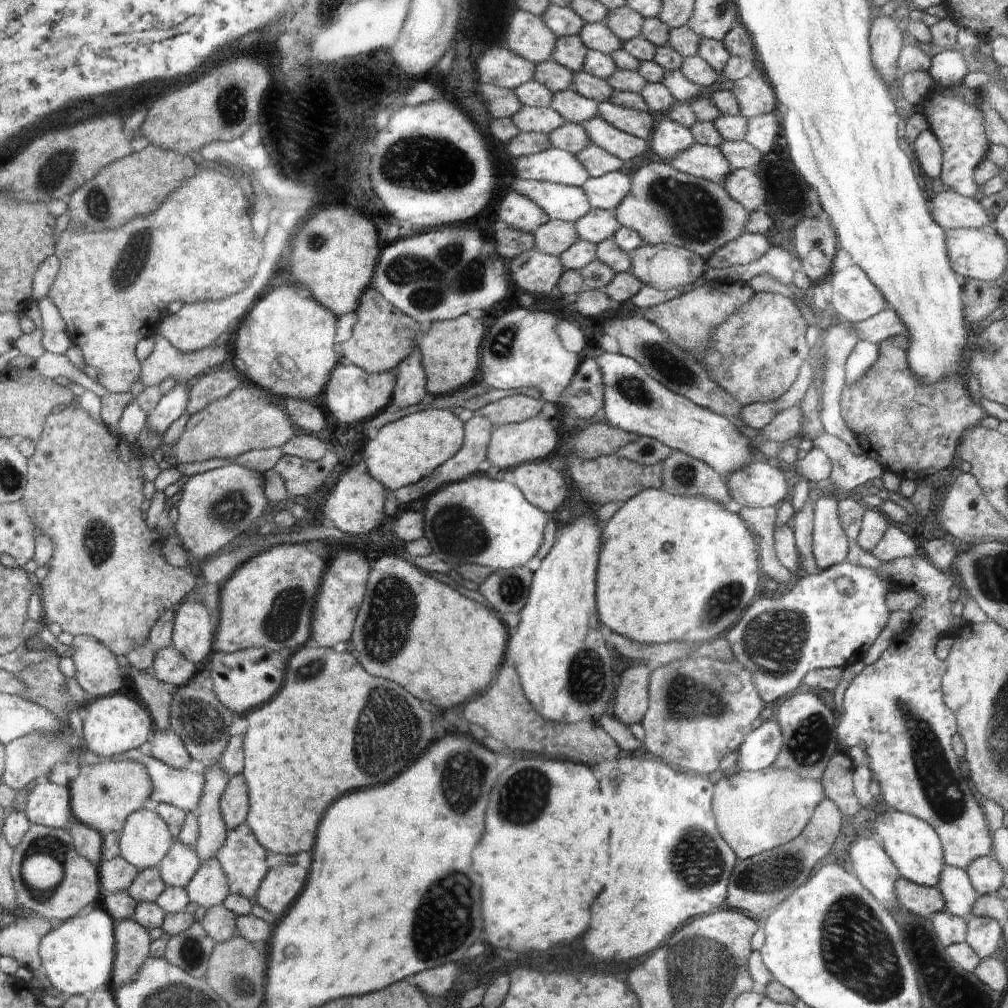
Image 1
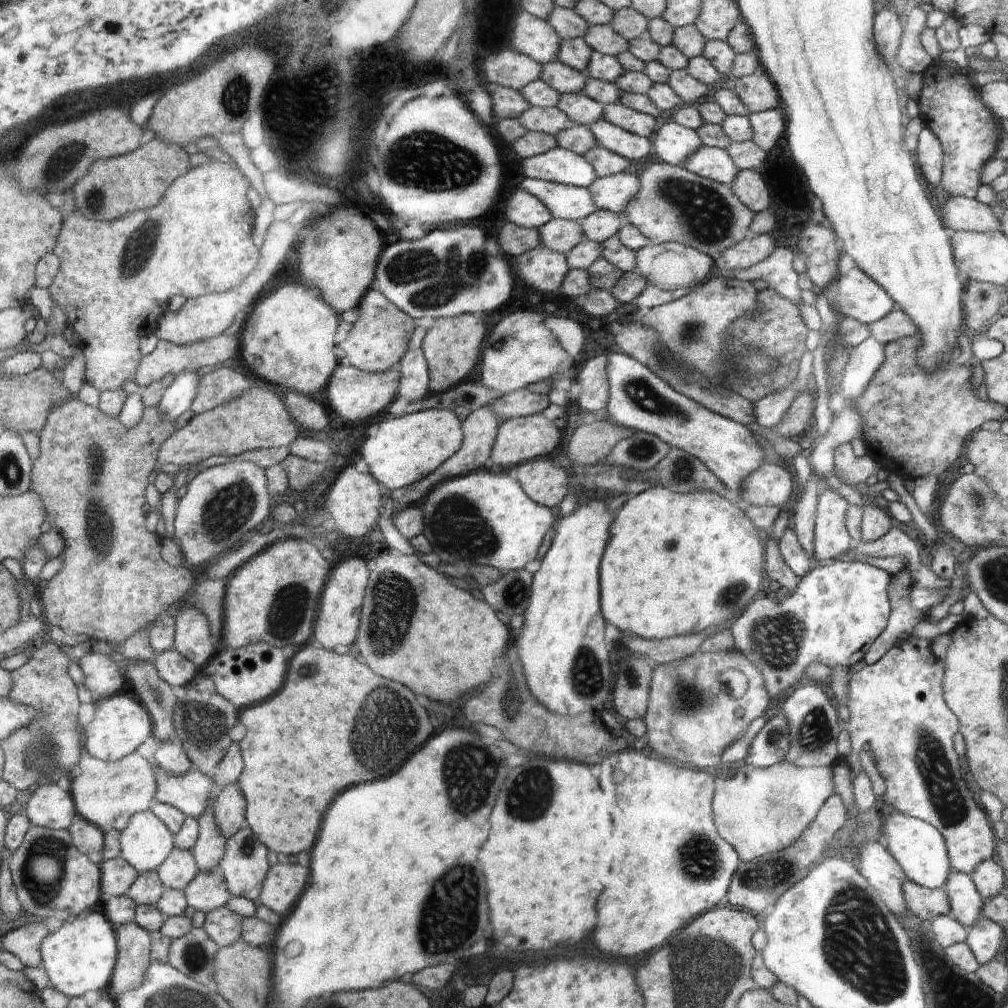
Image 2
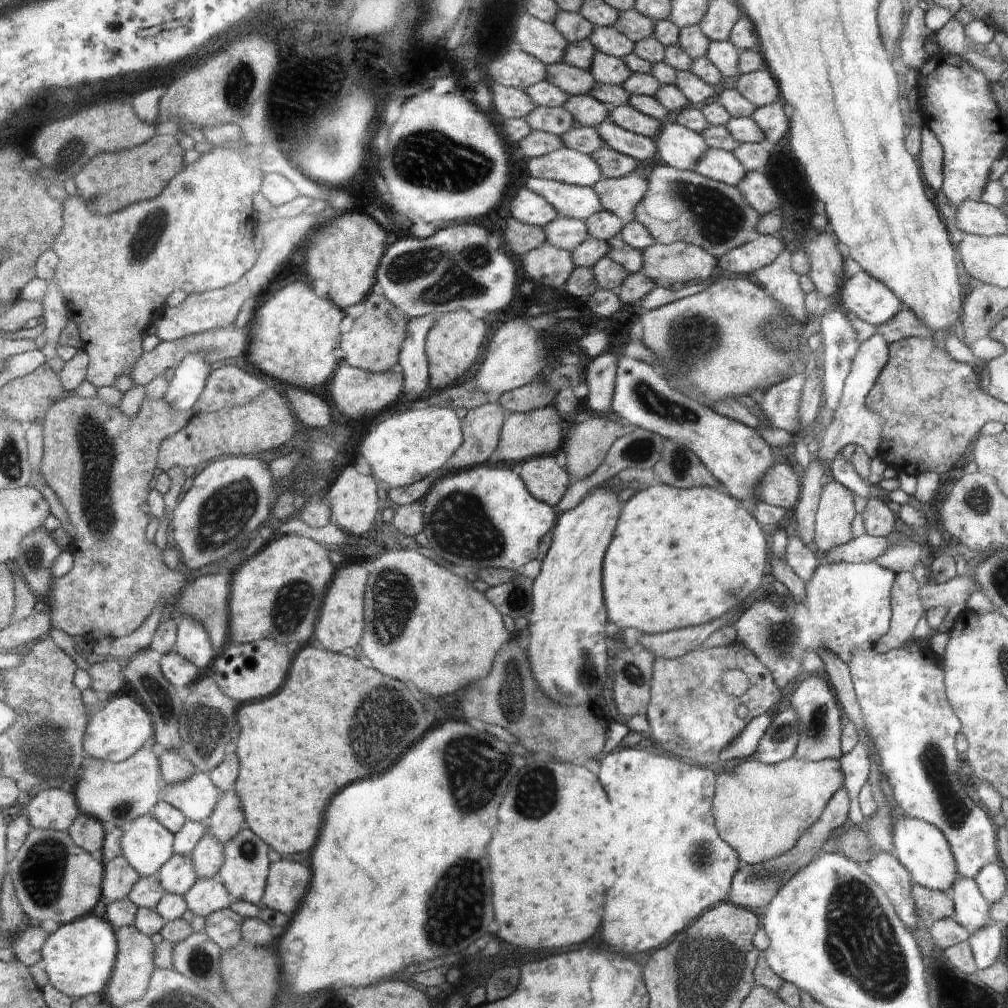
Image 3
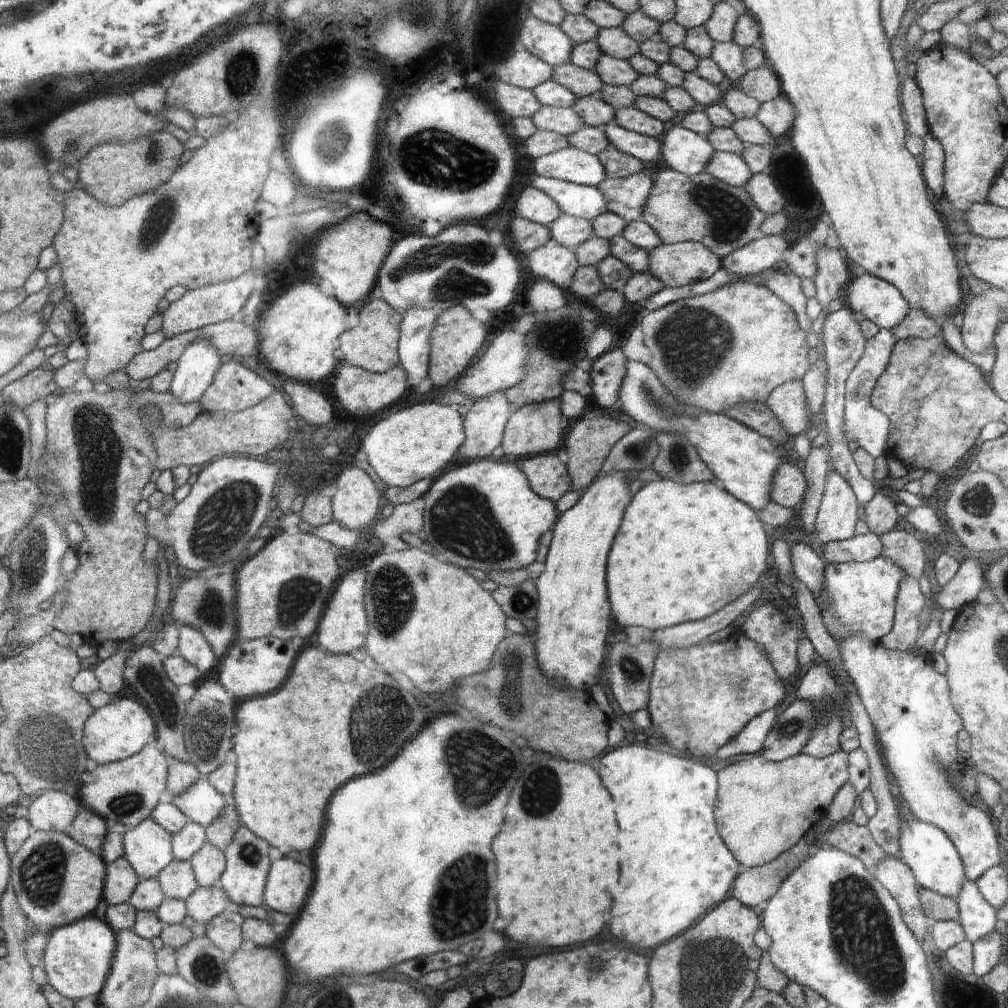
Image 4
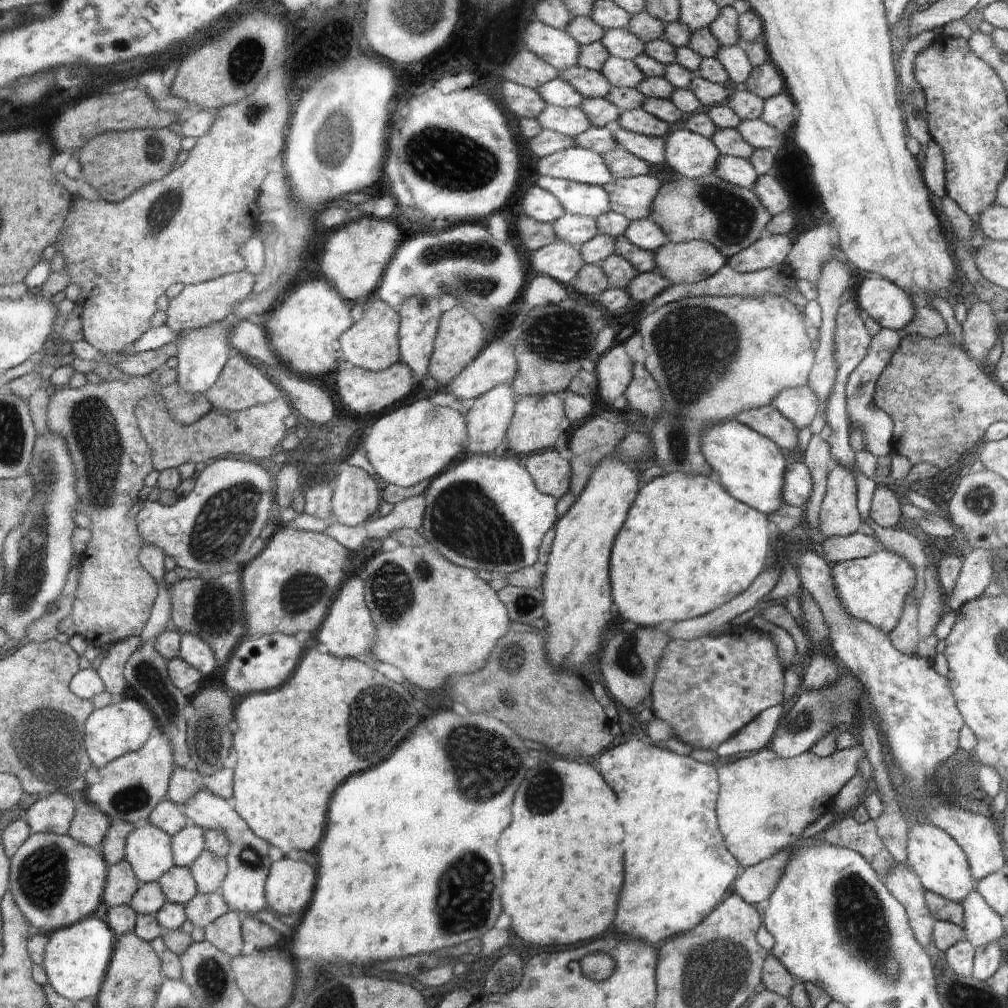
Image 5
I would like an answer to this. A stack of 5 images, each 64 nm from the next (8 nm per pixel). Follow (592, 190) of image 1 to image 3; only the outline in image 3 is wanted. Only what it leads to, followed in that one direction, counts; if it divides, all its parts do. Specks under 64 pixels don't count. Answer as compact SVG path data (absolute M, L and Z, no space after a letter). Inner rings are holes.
M630 173L620 178L601 178L593 187L604 211L619 215L624 223L635 220L634 209L647 192L647 178Z

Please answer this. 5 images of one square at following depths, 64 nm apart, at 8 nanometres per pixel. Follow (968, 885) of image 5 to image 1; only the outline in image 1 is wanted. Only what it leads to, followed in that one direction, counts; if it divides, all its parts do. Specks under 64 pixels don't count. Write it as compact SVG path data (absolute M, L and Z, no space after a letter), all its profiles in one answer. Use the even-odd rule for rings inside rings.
M889 808L877 816L873 834L895 862L900 877L927 887L936 887L939 884L946 863L943 859L942 840L931 823L916 815Z

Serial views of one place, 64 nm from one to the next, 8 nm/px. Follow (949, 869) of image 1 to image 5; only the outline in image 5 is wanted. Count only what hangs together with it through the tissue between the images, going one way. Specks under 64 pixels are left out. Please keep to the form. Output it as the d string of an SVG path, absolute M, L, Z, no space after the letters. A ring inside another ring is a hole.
M972 889L961 902L963 906L963 931L966 939L974 948L988 944L1004 934L1004 920L982 895Z

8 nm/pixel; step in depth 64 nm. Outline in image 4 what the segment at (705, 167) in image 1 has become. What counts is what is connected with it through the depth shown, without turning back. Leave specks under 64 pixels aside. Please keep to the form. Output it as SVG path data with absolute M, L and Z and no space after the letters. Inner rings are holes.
M726 151L712 153L704 172L735 187L743 187L753 175L740 155Z

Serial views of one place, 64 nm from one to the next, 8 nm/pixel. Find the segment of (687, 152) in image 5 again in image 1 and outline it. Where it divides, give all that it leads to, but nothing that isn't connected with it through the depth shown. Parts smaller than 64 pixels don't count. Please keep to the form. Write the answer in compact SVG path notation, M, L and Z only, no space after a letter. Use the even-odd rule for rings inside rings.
M661 120L654 126L650 148L662 159L673 157L690 148L695 142L695 135L688 127L672 120Z

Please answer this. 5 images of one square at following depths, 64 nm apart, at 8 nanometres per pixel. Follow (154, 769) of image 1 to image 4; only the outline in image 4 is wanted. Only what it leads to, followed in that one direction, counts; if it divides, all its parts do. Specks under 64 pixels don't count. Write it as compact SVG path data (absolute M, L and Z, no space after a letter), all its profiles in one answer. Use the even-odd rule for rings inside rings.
M209 775L202 776L197 783L188 787L188 790L172 799L172 802L176 803L190 820L204 826L212 824L212 821L223 815L229 804L228 798L214 786Z

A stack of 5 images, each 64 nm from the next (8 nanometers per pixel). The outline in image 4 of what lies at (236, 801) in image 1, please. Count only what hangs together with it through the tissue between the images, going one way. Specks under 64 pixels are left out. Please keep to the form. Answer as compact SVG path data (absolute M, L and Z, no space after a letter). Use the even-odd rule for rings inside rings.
M234 794L228 798L228 802L225 813L212 821L212 824L206 826L209 841L225 851L234 842L239 829L243 826Z

